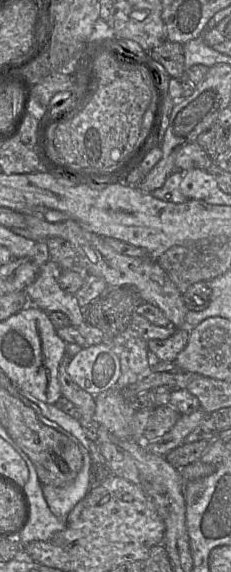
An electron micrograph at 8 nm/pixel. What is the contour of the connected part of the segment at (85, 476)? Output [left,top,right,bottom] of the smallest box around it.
[18,389,91,520]

